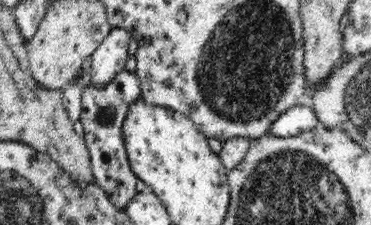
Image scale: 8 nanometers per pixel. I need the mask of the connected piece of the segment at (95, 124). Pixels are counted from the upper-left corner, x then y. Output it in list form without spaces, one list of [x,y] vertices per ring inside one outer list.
[[[122,68],[106,86],[94,86],[89,77],[82,86],[80,122],[83,126],[84,143],[90,155],[95,181],[104,189],[114,206],[124,209],[138,192],[139,178],[131,169],[122,132],[122,125],[129,106],[140,98],[140,79],[134,71]]]

